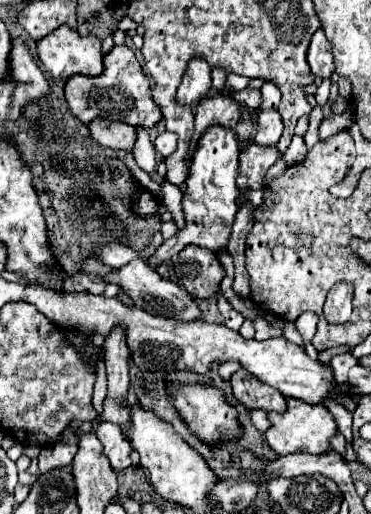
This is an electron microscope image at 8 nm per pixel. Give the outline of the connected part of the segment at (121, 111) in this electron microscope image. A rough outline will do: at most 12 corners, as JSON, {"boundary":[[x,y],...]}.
{"boundary":[[128,47],[64,87],[70,111],[154,127],[162,111]]}

